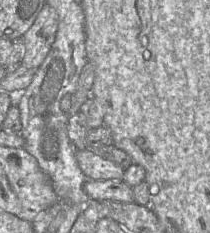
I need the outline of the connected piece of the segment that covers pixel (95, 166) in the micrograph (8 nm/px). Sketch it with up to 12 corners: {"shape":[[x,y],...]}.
{"shape":[[91,149],[75,157],[90,180],[122,180],[125,170]]}

